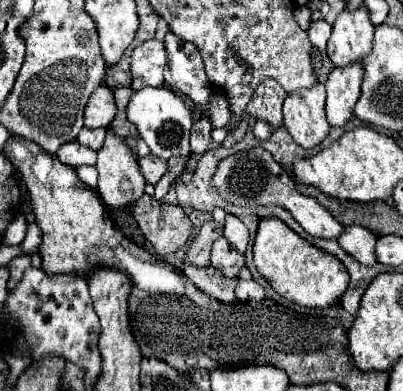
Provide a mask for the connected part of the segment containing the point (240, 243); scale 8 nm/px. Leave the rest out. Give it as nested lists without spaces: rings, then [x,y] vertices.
[[[235,215],[225,217],[225,229],[223,229],[223,237],[237,249],[237,251],[245,251],[247,243],[249,243],[249,231],[247,227],[241,223],[241,219],[237,219]]]

